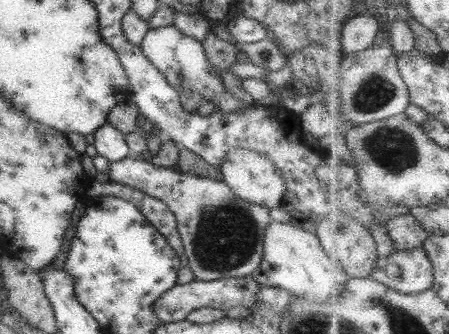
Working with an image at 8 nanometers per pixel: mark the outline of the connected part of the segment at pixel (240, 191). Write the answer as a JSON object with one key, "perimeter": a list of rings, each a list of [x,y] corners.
{"perimeter":[[[231,148],[227,150],[219,166],[222,182],[233,191],[237,198],[250,204],[257,204],[268,210],[281,205],[282,195],[285,191],[285,182],[280,171],[273,162],[264,155],[253,150]]]}

